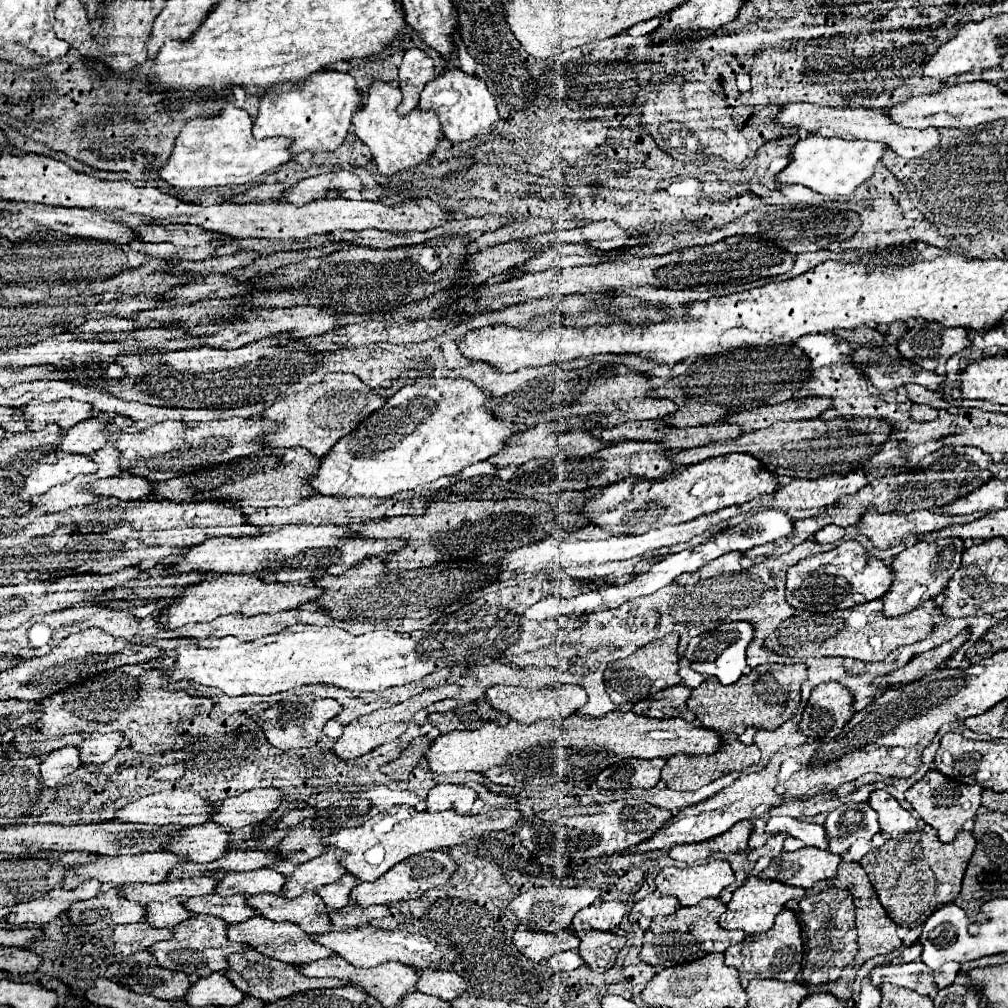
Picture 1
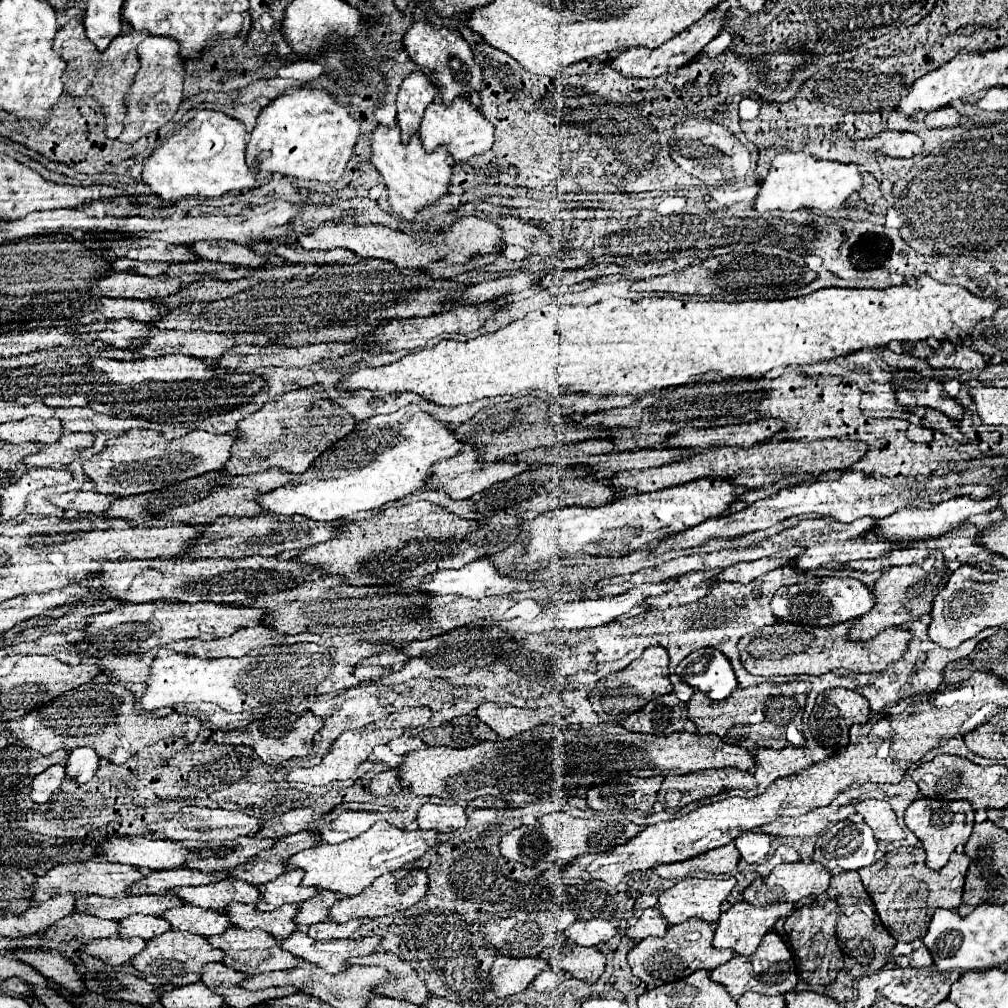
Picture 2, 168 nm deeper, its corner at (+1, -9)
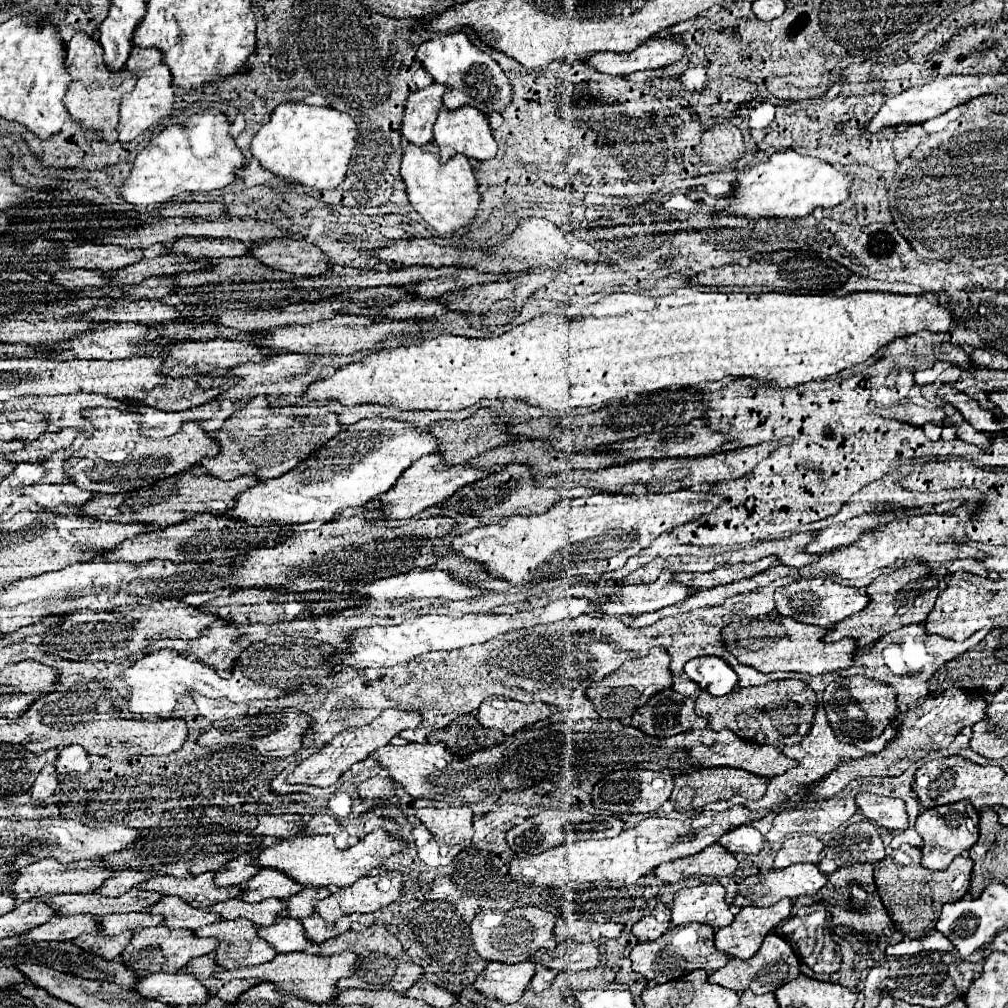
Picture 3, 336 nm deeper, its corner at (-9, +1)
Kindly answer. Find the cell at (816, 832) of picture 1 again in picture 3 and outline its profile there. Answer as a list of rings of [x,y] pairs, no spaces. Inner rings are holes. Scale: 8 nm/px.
[[[741,825],[729,833],[725,833],[719,843],[731,853],[747,853],[757,855],[765,847],[765,837],[753,825]]]

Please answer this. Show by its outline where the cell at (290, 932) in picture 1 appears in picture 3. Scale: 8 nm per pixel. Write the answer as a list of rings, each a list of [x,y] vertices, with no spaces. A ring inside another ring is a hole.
[[[219,919],[213,925],[197,929],[195,935],[219,939],[215,961],[223,969],[261,965],[273,961],[273,955],[277,955],[271,945],[265,945],[265,941],[257,937],[257,927],[249,919]]]

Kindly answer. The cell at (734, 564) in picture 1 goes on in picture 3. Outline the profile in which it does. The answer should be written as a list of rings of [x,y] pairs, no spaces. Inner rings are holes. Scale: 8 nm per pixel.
[[[663,571],[653,583],[605,587],[603,591],[609,595],[609,601],[601,603],[599,611],[609,615],[641,615],[685,601],[695,589],[685,589],[685,585],[675,583],[673,575],[673,571]]]

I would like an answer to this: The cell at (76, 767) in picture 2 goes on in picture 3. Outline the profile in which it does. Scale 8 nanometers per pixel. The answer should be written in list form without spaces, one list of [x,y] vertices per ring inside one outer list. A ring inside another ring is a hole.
[[[69,745],[59,751],[59,759],[55,761],[59,773],[89,773],[89,753],[81,749],[81,745]]]

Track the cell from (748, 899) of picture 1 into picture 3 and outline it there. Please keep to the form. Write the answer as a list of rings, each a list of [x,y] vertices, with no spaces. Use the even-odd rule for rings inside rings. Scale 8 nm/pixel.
[[[781,899],[771,907],[743,907],[731,925],[715,931],[715,947],[731,957],[751,959],[765,935],[791,915],[791,907],[791,899]]]

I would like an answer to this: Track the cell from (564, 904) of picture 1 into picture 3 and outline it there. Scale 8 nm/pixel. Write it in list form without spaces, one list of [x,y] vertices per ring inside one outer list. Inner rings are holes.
[[[515,907],[511,911],[489,911],[479,913],[471,923],[473,947],[485,961],[517,963],[531,959],[539,949],[553,949],[557,945],[555,937],[557,915],[539,907]]]

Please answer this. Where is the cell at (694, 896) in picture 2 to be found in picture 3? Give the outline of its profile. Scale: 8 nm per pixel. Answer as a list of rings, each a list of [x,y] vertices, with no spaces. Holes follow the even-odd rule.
[[[701,883],[683,887],[675,893],[671,909],[671,925],[707,923],[721,929],[733,921],[733,913],[725,901],[725,887],[721,883]]]

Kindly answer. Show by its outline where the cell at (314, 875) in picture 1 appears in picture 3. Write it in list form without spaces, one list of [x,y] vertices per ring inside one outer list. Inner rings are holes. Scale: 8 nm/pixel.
[[[265,869],[245,883],[245,893],[239,899],[249,903],[259,903],[271,897],[289,899],[293,893],[299,893],[301,889],[303,885],[293,881],[287,873],[281,873],[277,869]]]

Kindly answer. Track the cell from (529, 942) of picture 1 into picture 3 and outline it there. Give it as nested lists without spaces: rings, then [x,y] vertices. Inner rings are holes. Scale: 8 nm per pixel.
[[[491,961],[487,963],[485,971],[477,977],[475,987],[487,997],[499,999],[503,1003],[515,1003],[529,987],[529,981],[533,979],[535,971],[535,961],[521,961],[513,965]]]

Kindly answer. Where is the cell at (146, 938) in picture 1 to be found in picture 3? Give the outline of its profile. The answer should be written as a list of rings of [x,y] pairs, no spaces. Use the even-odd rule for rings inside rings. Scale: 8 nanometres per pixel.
[[[125,931],[121,935],[81,935],[75,939],[75,945],[79,945],[85,951],[93,951],[97,955],[101,955],[103,959],[117,959],[121,955],[121,949],[125,949],[125,945],[129,945],[129,941],[133,939],[133,931]]]

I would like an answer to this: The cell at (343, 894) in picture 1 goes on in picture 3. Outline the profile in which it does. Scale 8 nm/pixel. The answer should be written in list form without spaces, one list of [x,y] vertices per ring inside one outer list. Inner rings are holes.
[[[305,887],[301,893],[287,899],[287,907],[281,911],[281,917],[293,917],[293,919],[305,919],[313,915],[313,905],[319,899],[329,897],[331,891],[327,887]]]

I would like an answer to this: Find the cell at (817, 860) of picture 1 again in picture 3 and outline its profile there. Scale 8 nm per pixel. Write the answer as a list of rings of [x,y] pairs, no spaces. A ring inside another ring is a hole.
[[[797,863],[797,865],[789,865],[785,869],[771,869],[763,875],[757,877],[747,877],[741,881],[739,889],[737,889],[737,897],[735,903],[745,907],[745,905],[757,905],[757,907],[769,907],[773,903],[777,903],[783,897],[789,899],[797,899],[801,895],[815,895],[823,885],[827,883],[827,873],[823,873],[817,865],[809,865],[809,863]]]

